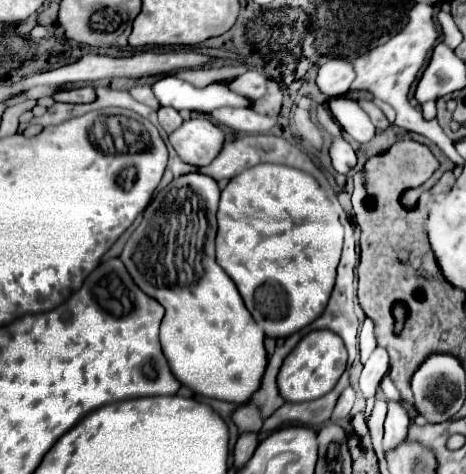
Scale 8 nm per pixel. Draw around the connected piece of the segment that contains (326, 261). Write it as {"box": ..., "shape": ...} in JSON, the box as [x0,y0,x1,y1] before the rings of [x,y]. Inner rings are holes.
{"box":[217,163,343,337],"shape":[[[273,163],[245,169],[245,173],[233,177],[221,191],[217,221],[217,263],[233,279],[245,307],[267,337],[289,337],[323,313],[335,285],[335,269],[343,247],[343,225],[325,191],[309,173]]]}

